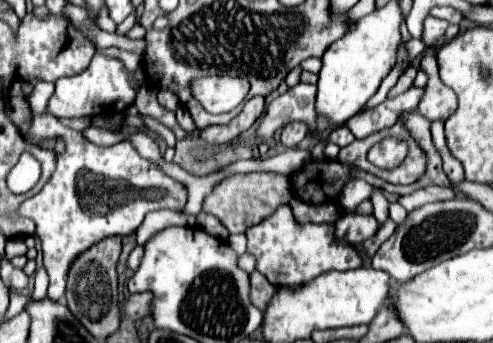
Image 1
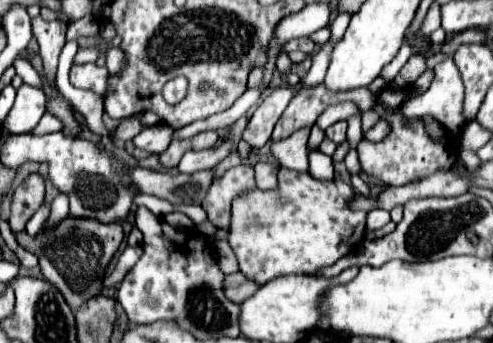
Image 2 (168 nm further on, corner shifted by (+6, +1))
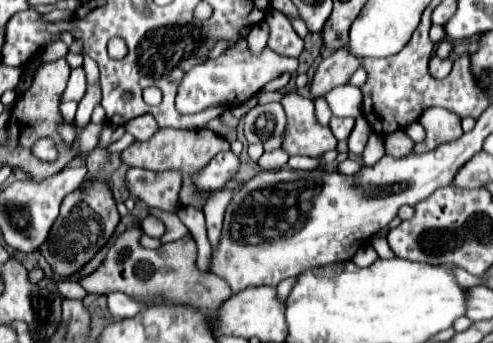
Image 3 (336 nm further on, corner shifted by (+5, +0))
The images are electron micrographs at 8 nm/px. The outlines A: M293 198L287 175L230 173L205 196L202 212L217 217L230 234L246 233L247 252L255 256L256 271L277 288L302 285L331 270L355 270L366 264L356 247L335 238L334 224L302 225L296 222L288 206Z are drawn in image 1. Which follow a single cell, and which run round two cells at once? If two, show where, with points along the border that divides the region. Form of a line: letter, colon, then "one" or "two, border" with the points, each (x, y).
A: two, border (287, 205), (285, 203), (279, 206), (265, 219), (251, 226), (246, 232)

